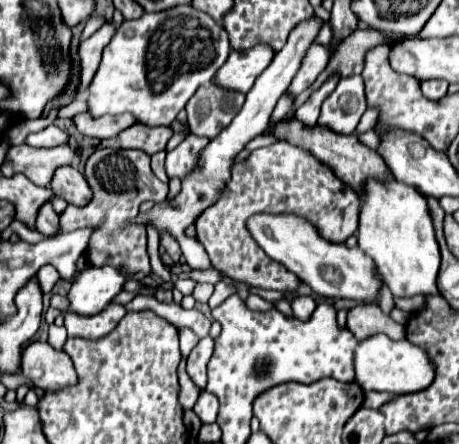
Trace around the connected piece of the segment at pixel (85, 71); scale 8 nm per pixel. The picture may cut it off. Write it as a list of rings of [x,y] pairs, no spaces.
[[[103,25],[101,29],[97,29],[87,41],[83,41],[77,49],[79,55],[79,87],[77,87],[77,95],[83,93],[87,89],[87,85],[91,83],[99,61],[101,61],[101,51],[103,47],[109,43],[109,39],[115,33],[115,25]]]

